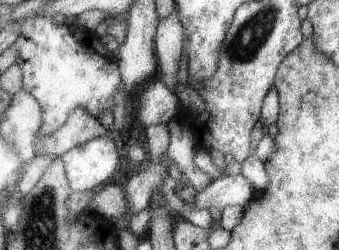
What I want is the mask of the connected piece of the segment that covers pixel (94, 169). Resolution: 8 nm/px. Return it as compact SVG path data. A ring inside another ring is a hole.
M99 137L83 147L71 149L61 159L65 163L71 193L95 191L95 187L107 181L117 169L117 151L107 137Z

